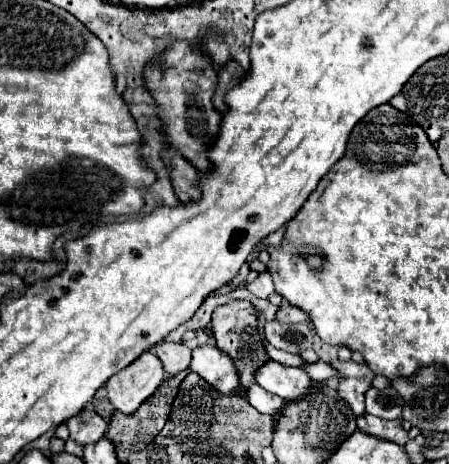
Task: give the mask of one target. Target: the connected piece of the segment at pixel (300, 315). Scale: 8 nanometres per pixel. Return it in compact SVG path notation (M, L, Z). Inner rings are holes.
M285 303L285 305L281 305L277 309L277 321L283 321L283 323L301 323L301 321L307 321L307 319L309 319L309 315L303 309L293 307L289 303Z

